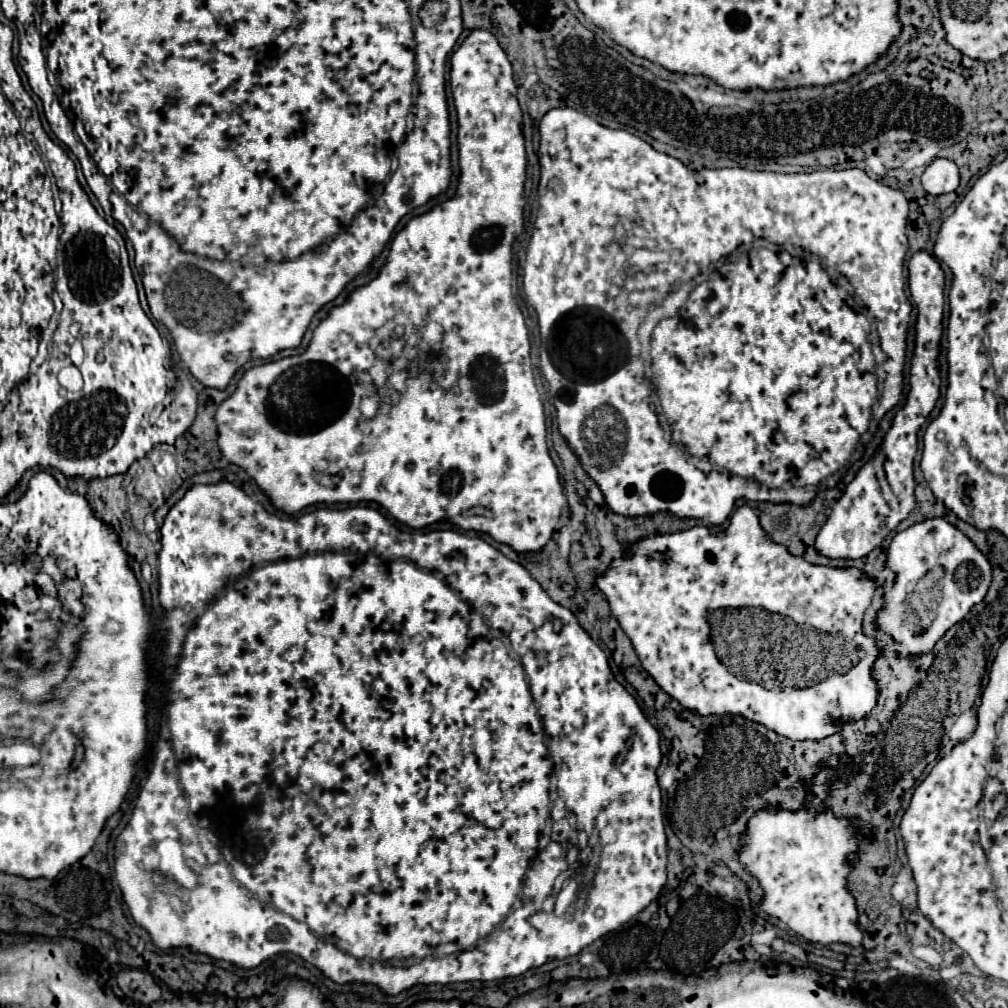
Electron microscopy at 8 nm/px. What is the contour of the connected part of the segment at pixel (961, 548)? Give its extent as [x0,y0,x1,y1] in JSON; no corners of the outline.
[878,518,992,656]

